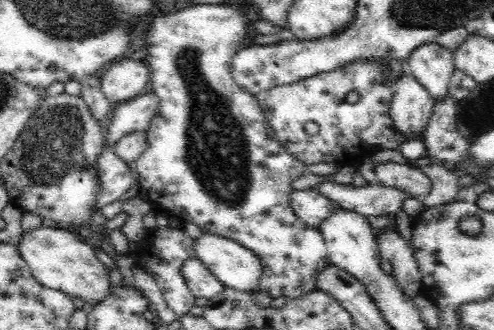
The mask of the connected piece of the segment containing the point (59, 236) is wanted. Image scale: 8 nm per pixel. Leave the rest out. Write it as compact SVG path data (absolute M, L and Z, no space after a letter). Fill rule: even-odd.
M45 224L31 233L23 233L17 247L32 276L44 288L78 298L92 307L112 297L114 287L109 281L109 270L97 259L93 247L78 240L69 229Z

